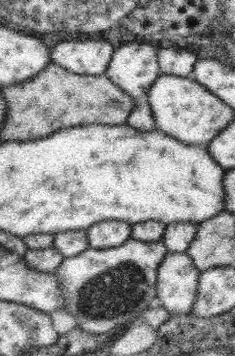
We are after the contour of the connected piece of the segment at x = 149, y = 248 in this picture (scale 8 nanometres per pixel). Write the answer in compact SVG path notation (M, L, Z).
M130 238L116 248L89 246L80 254L62 259L55 272L64 298L63 311L74 316L77 328L92 335L106 335L117 326L130 324L156 298L158 266L167 252L161 240L144 242Z

